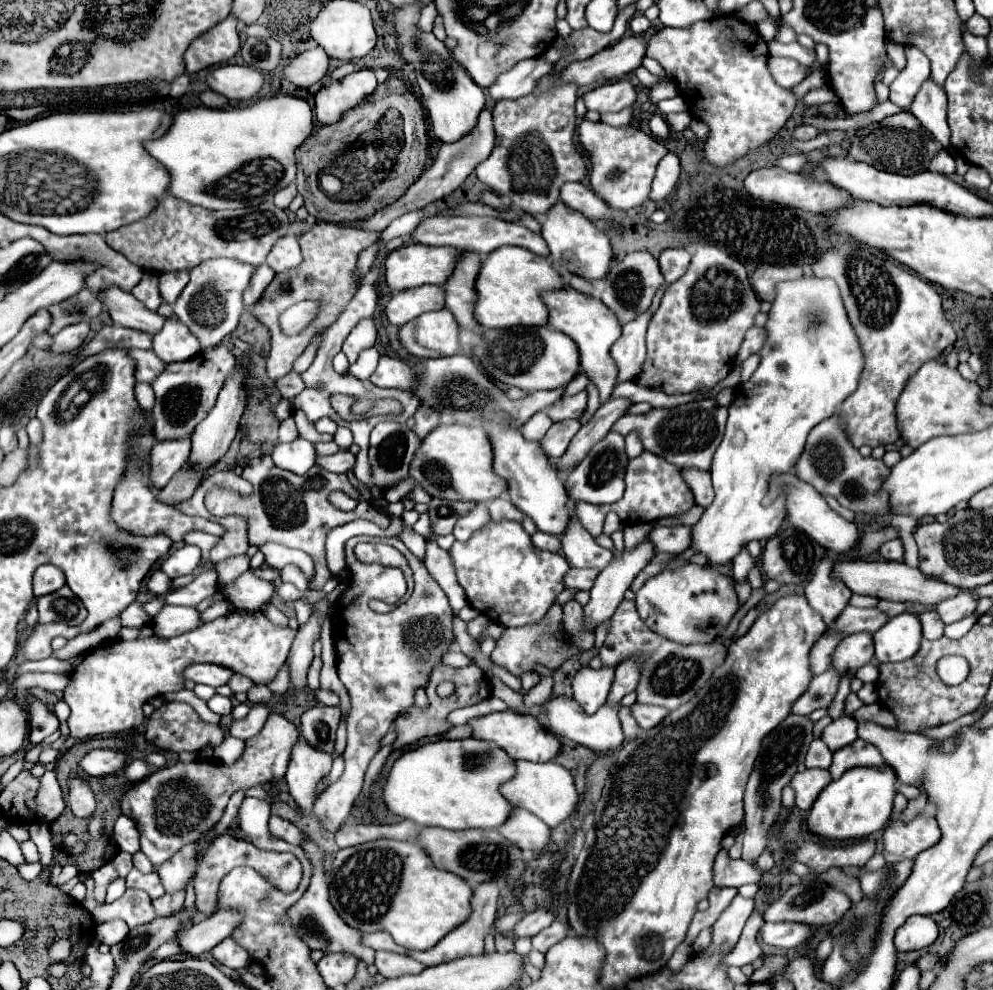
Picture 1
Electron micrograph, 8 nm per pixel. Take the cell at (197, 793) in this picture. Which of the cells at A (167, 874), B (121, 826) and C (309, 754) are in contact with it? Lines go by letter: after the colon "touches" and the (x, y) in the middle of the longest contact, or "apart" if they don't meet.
A: touches (175, 853)
B: touches (136, 828)
C: touches (290, 755)

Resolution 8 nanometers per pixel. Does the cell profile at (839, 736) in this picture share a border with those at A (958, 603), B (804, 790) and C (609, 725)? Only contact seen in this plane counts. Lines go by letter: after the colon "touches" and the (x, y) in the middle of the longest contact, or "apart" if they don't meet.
A: apart
B: apart
C: apart

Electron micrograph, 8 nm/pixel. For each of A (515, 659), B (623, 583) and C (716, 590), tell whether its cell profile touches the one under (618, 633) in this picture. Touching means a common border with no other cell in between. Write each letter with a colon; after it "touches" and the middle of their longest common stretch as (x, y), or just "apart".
A: apart
B: touches (616, 608)
C: touches (664, 636)

